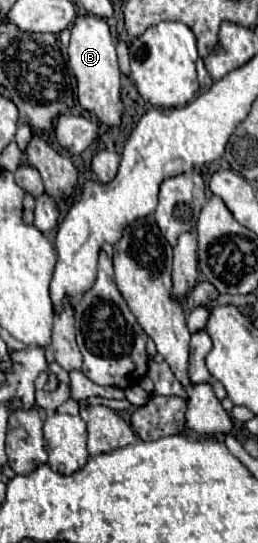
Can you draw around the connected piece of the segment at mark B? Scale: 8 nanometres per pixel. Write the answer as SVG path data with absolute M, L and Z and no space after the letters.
M79 16L71 28L71 42L68 46L67 68L77 81L77 100L83 110L97 118L99 124L113 128L121 126L121 116L125 112L121 98L121 72L117 64L116 41L111 38L109 26L97 16Z

